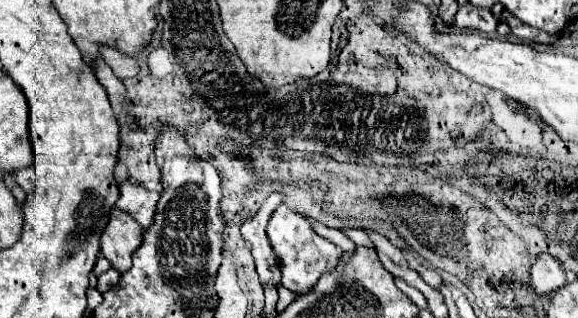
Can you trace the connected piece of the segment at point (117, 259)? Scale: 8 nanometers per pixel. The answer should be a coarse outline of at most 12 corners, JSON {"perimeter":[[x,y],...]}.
{"perimeter":[[113,207],[101,235],[103,257],[119,273],[133,265],[143,227]]}

